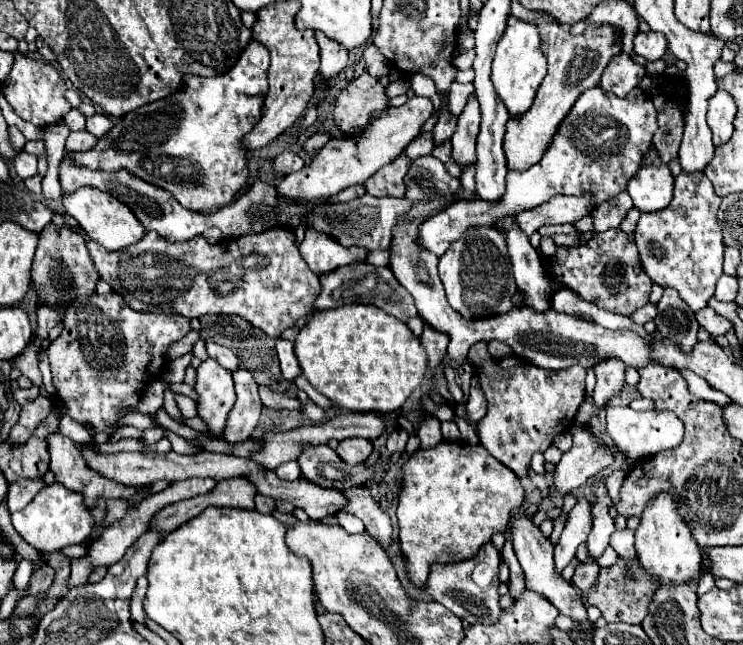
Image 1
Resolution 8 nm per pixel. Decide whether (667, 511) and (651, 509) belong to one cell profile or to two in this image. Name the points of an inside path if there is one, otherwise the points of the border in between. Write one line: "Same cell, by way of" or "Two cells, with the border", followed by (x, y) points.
Same cell, by way of (659, 511)

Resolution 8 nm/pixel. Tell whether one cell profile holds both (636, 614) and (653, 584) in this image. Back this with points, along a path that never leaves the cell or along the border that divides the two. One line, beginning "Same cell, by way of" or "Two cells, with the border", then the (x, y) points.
Same cell, by way of (644, 602)

